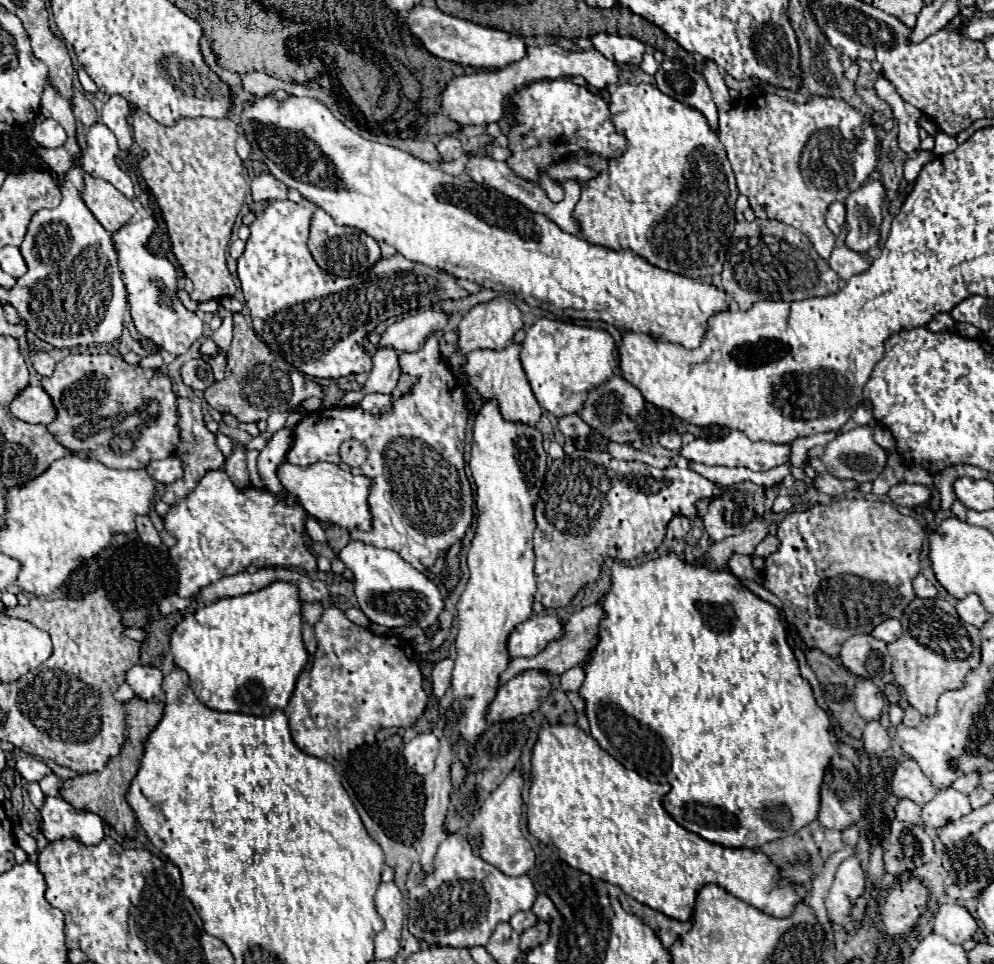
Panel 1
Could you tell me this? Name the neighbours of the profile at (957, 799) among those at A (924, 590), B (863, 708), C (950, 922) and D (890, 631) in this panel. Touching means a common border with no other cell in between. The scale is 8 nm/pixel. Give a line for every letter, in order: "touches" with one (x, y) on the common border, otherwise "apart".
A: apart
B: apart
C: apart
D: apart

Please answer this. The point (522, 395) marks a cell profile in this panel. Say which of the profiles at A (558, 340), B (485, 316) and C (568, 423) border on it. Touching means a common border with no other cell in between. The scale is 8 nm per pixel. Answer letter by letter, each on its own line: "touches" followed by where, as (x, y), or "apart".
A: touches (528, 380)
B: touches (490, 348)
C: apart

